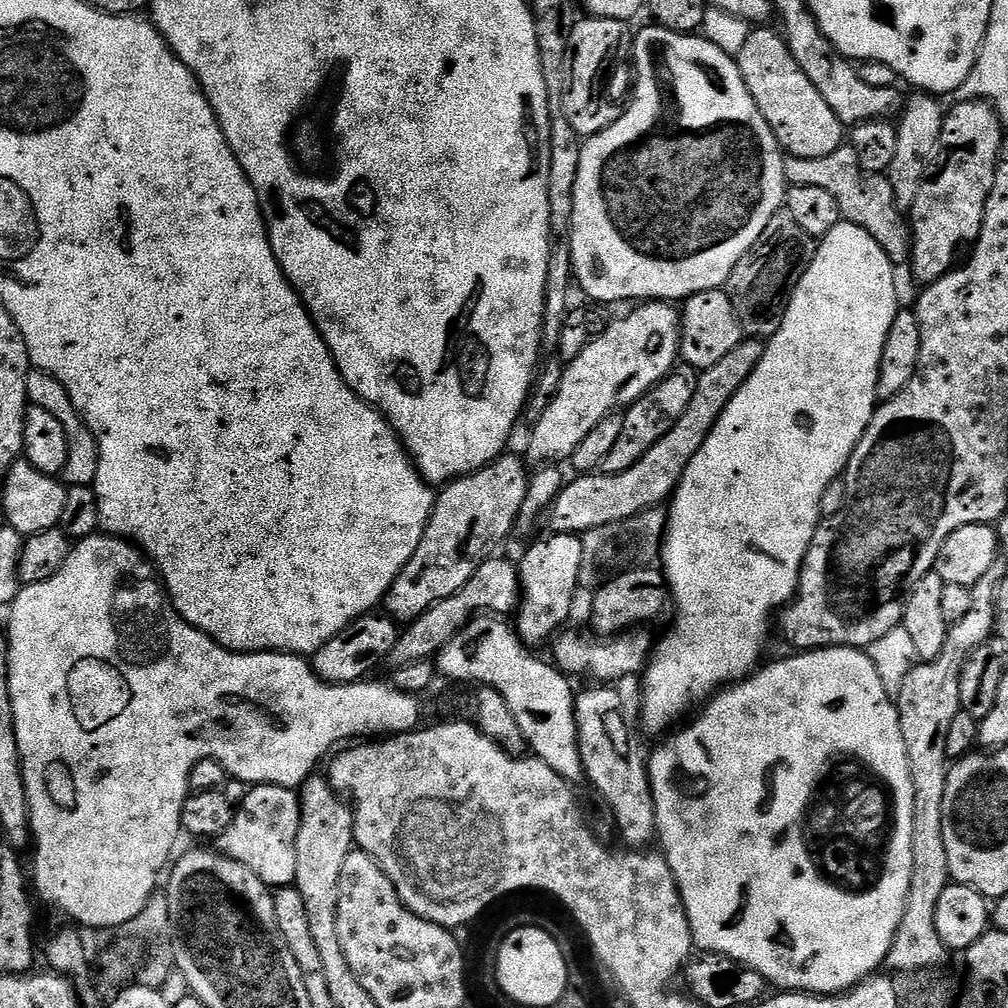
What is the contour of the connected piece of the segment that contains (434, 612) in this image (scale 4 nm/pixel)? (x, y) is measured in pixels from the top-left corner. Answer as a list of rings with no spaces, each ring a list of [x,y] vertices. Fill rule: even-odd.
[[[497,554],[491,560],[484,560],[482,566],[478,566],[474,578],[470,578],[470,582],[466,582],[466,586],[462,586],[458,594],[450,594],[450,598],[442,598],[442,602],[430,606],[426,614],[411,621],[396,639],[396,645],[388,656],[387,663],[392,664],[393,669],[398,669],[402,666],[410,666],[419,660],[435,657],[475,616],[495,614],[501,618],[511,617],[519,609],[522,599],[520,569],[513,561],[511,564],[510,561],[503,560],[502,556]]]

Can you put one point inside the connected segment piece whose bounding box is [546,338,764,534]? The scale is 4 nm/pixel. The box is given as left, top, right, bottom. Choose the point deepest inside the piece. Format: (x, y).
(597, 500)

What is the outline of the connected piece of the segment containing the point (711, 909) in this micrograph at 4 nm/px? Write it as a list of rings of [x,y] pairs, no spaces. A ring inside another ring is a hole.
[[[829,646],[800,650],[792,655],[796,656],[776,660],[773,664],[765,663],[751,676],[727,685],[691,717],[689,728],[682,729],[677,736],[665,735],[661,739],[665,740],[647,757],[648,781],[656,803],[658,844],[661,844],[662,855],[676,879],[684,913],[690,922],[693,945],[701,953],[729,956],[758,970],[771,987],[772,984],[776,987],[773,989],[811,992],[814,996],[839,996],[873,975],[879,969],[876,967],[887,961],[894,934],[902,922],[914,870],[914,778],[910,778],[906,742],[902,742],[900,714],[886,686],[882,686],[882,678],[878,678],[878,670],[874,670],[874,662],[870,662],[867,651]],[[855,764],[860,764],[865,772],[861,784],[840,789],[828,785],[839,768],[852,768]]]

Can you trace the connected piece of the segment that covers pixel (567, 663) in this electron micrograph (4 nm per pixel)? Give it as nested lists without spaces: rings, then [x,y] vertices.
[[[564,630],[555,637],[551,645],[552,656],[557,668],[569,677],[593,676],[596,682],[620,682],[623,676],[643,673],[653,651],[654,636],[648,630],[629,630],[615,636],[601,636],[588,632],[568,632]]]

